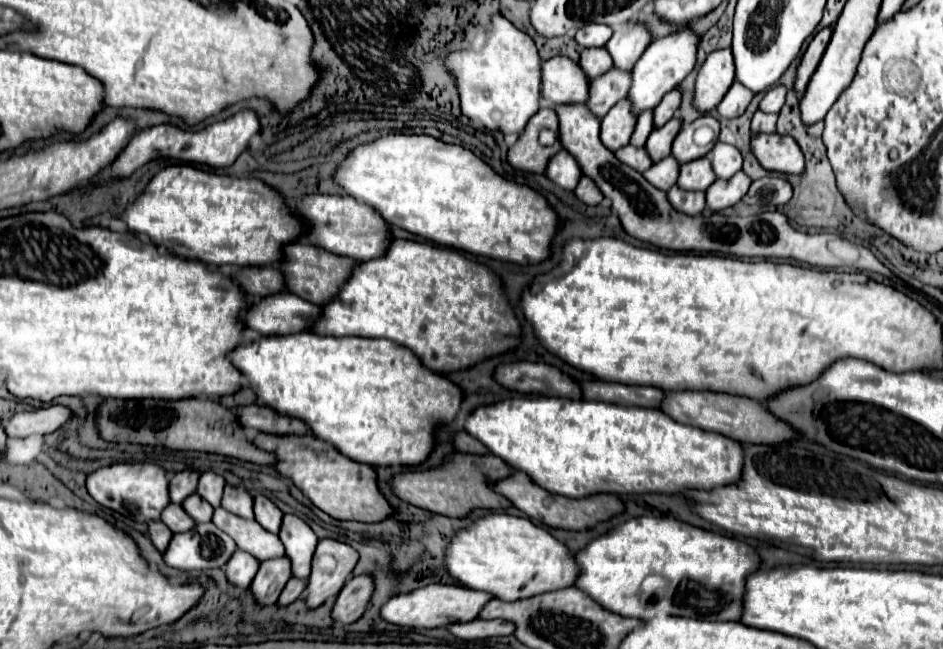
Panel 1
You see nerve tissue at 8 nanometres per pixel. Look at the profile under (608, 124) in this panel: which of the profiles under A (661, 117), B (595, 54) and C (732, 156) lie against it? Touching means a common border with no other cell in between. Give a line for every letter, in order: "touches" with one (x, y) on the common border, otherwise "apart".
A: apart
B: apart
C: apart

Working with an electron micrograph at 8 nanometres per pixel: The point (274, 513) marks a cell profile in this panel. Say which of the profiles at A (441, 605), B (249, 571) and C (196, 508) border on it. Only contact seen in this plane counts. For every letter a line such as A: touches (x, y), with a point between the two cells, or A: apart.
A: apart
B: apart
C: apart

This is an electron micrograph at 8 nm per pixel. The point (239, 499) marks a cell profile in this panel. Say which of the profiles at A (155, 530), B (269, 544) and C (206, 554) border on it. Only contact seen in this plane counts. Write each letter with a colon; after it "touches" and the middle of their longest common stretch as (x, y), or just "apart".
A: apart
B: touches (234, 514)
C: apart

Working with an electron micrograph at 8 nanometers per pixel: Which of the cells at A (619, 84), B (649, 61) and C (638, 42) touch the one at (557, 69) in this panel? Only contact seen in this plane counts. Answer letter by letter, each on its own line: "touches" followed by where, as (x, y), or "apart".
A: touches (587, 92)
B: apart
C: apart

